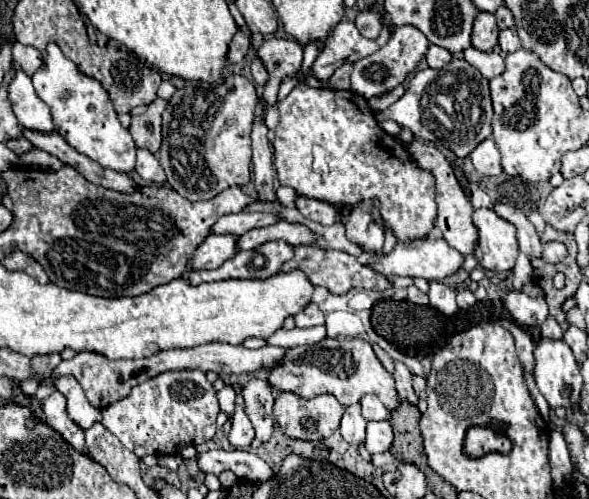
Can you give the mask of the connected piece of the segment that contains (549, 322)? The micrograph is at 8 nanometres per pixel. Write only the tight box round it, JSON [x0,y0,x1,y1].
[541,315,563,339]

